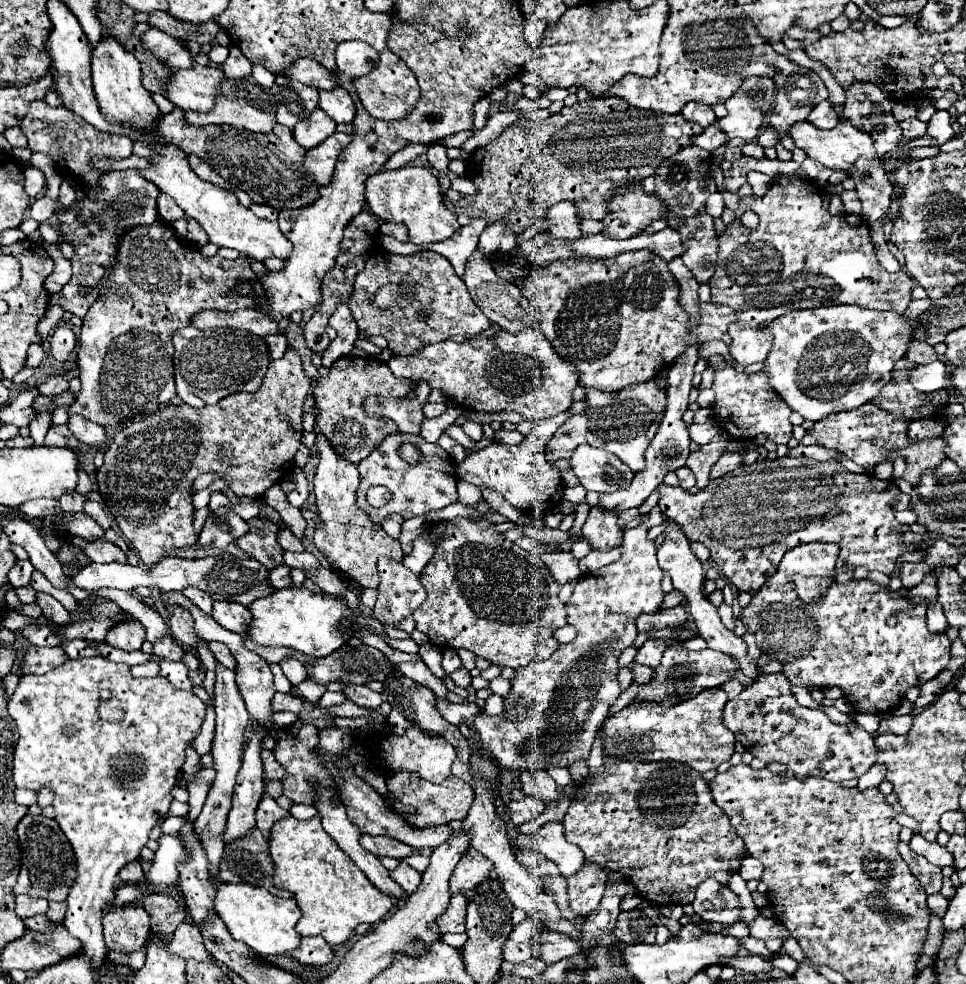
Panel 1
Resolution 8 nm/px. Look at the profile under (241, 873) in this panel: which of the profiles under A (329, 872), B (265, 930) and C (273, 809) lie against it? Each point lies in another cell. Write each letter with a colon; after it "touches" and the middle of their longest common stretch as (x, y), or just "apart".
A: touches (274, 872)
B: touches (257, 887)
C: touches (261, 833)

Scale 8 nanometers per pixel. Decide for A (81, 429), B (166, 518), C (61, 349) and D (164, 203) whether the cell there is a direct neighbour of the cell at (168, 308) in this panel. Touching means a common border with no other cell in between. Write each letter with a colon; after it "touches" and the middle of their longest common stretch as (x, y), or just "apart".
A: touches (87, 419)
B: touches (141, 418)
C: touches (76, 350)
D: touches (164, 221)

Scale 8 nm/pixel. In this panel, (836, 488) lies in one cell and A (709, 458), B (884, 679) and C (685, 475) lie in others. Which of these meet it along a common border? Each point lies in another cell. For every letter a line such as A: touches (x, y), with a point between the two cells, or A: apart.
A: touches (706, 484)
B: touches (791, 549)
C: touches (683, 488)

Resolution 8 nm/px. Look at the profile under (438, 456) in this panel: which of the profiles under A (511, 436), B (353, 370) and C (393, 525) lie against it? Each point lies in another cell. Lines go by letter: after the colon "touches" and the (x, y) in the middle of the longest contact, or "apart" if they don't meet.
A: apart
B: touches (378, 446)
C: touches (393, 513)

